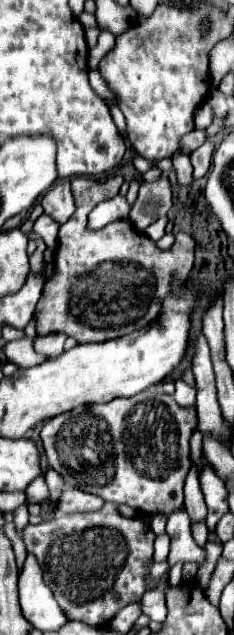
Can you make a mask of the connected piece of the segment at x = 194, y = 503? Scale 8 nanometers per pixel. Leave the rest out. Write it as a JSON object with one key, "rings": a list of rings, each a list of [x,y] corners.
{"rings":[[[191,464],[191,470],[189,470],[187,480],[185,480],[185,508],[187,508],[189,516],[191,516],[191,522],[205,520],[205,514],[207,514],[207,506],[205,506],[203,492],[201,492],[197,476],[199,476],[197,466]]]}

